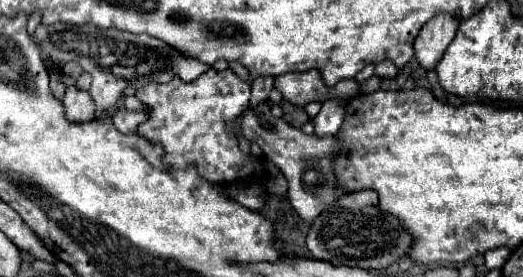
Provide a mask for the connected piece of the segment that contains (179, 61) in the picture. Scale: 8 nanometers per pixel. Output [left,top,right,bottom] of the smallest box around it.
[35,24,207,118]

